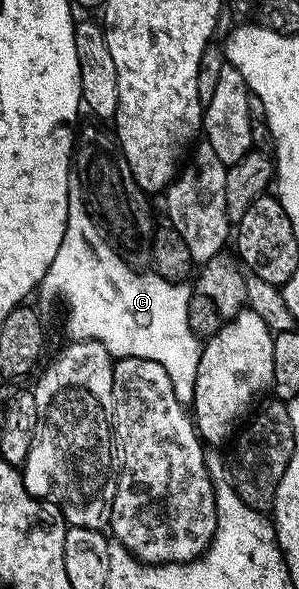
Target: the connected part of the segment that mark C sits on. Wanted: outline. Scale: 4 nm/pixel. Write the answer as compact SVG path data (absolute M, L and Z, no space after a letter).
M71 175L65 238L61 238L57 258L53 258L53 262L45 274L41 292L43 291L47 296L60 296L67 303L67 332L71 335L72 341L96 340L109 349L112 357L136 356L165 366L165 374L169 374L169 382L173 382L177 402L181 402L184 406L194 405L195 371L199 365L201 340L195 335L189 322L191 288L183 282L175 283L166 280L151 270L134 272L126 262L128 263L112 247L98 223L89 215L81 182L75 175Z

